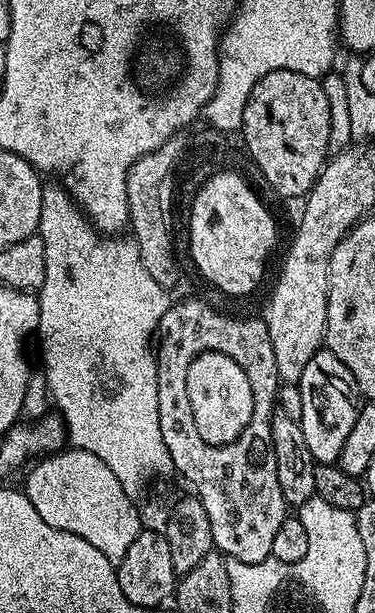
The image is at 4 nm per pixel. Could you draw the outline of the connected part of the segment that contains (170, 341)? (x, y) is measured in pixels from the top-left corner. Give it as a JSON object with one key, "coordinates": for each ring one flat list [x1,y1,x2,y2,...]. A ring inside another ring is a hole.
{"coordinates":[[186,298,183,302,175,301,164,312,156,331,156,401,160,403,160,431,164,445,168,448,174,470,182,473,188,481,194,482,197,497,204,504,204,512,208,512,208,524,212,524,212,540,215,547,226,558,234,558,244,564,256,564,270,557,272,539,280,524,288,516,288,507,280,492,280,480,276,480,276,452,272,448,272,416,276,412,276,403,280,389,280,379,276,372,276,355,272,352,272,336,268,336,268,328,261,317,233,318,230,314,221,314,214,306,201,302,198,298],[204,352,220,352,224,356,232,356,240,368,244,368,244,376,248,376,248,384,252,387,252,420,234,442,226,446,209,446,196,432,196,420,188,412,186,405,186,373,188,364,196,360]]}

